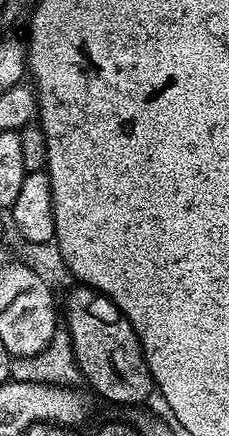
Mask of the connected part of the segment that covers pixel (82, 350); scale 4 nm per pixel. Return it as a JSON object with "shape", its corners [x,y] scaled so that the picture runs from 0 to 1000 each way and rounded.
{"shape":[[[328,654],[293,686],[293,748],[345,858],[450,915],[485,924],[624,924],[668,906],[659,849],[581,745],[524,727],[511,700],[432,667]]]}

